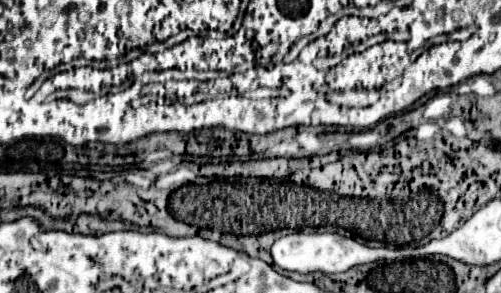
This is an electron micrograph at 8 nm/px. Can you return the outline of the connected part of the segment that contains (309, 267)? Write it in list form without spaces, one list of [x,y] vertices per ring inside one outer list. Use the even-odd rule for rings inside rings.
[[[293,232],[289,236],[279,238],[273,246],[271,246],[271,254],[273,254],[273,264],[283,268],[283,270],[297,270],[301,274],[307,272],[325,272],[325,274],[333,274],[333,272],[345,272],[353,266],[365,264],[365,262],[373,262],[373,260],[393,260],[401,254],[411,256],[411,252],[405,252],[405,248],[401,250],[387,250],[387,248],[371,248],[365,246],[361,242],[357,242],[355,238],[349,236],[341,236],[337,232]]]

